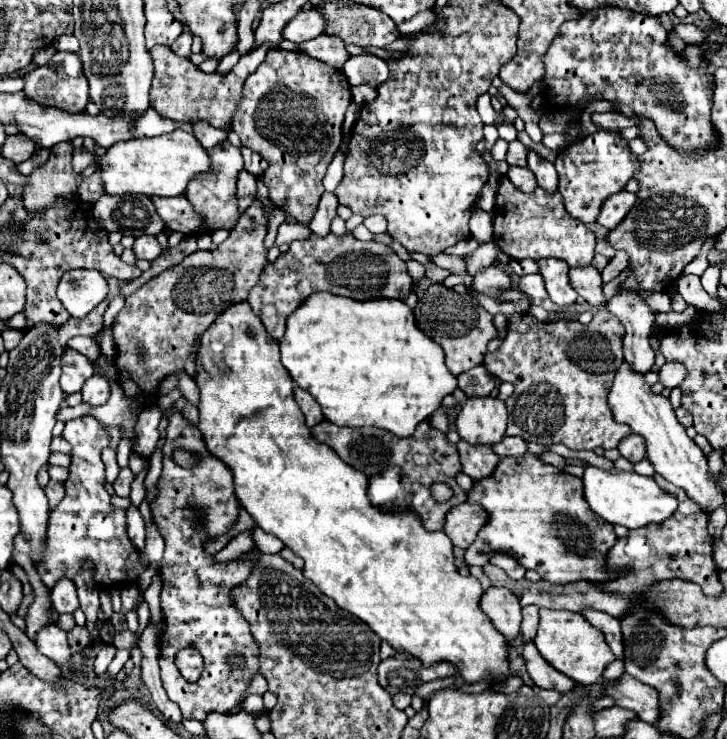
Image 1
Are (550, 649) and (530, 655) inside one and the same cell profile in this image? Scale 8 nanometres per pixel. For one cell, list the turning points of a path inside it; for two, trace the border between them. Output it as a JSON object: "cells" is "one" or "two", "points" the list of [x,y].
{"cells":"two","points":[[534,640],[538,654],[541,654],[541,657],[550,666],[554,667],[554,670],[565,674],[566,678],[571,678],[576,684]]}

